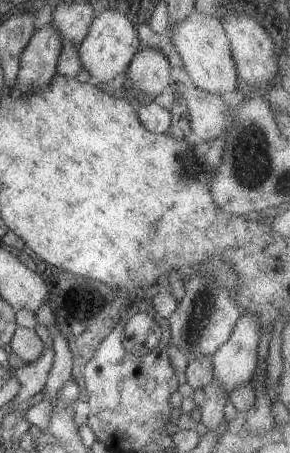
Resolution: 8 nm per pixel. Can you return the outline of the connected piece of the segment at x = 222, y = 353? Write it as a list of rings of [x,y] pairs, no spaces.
[[[241,314],[227,342],[210,356],[212,378],[226,395],[250,382],[257,362],[257,340],[260,330],[254,315]]]

